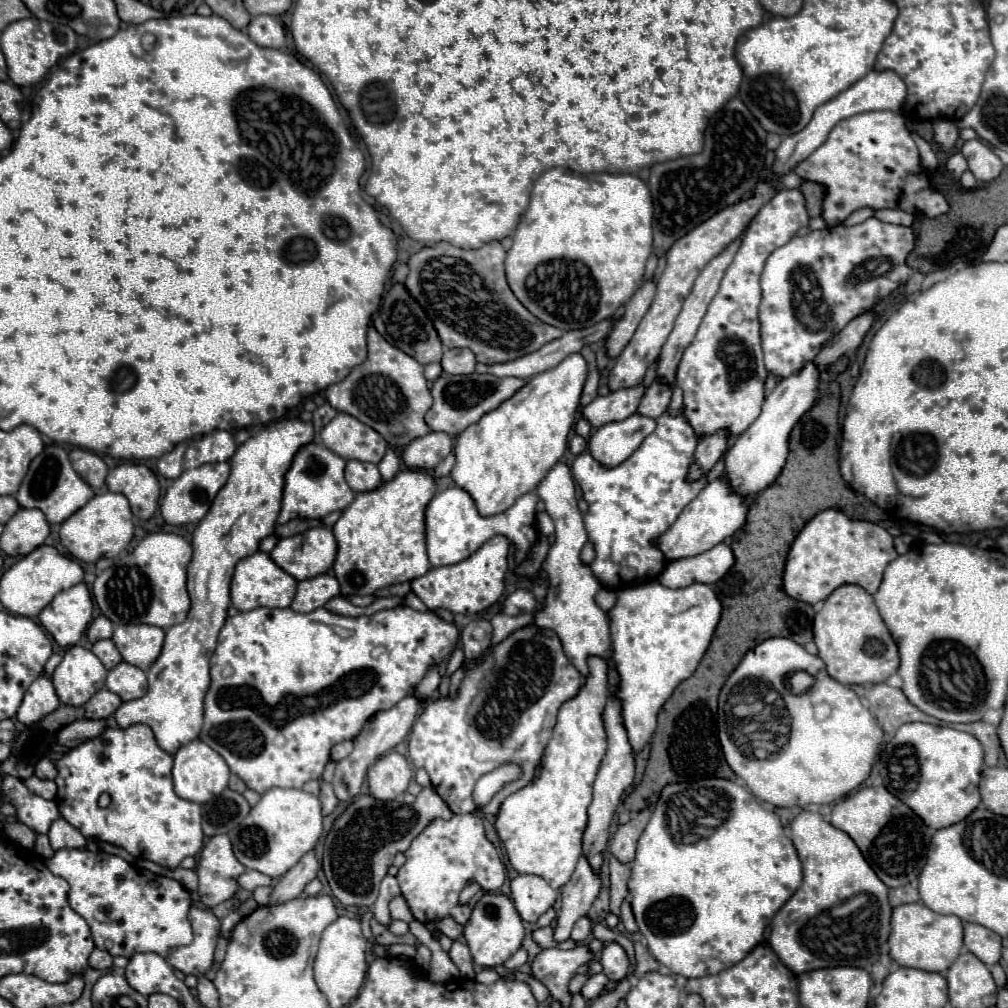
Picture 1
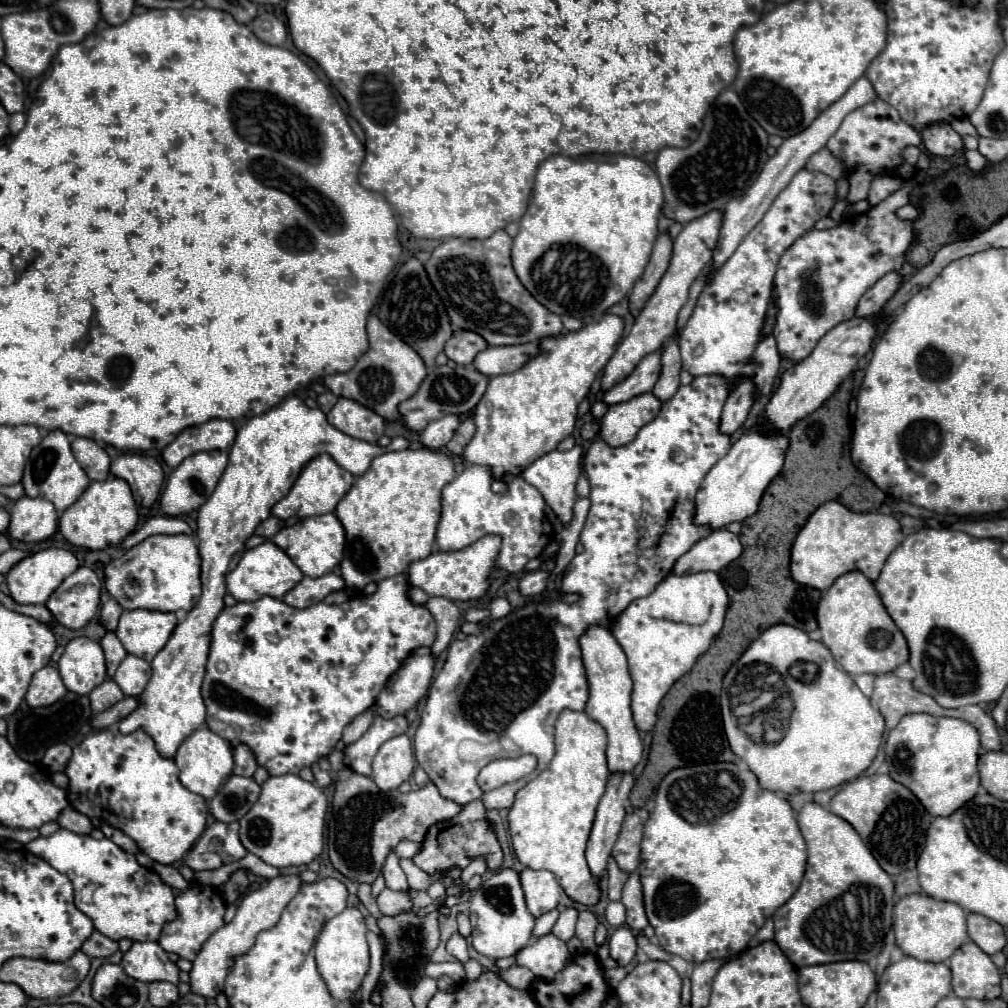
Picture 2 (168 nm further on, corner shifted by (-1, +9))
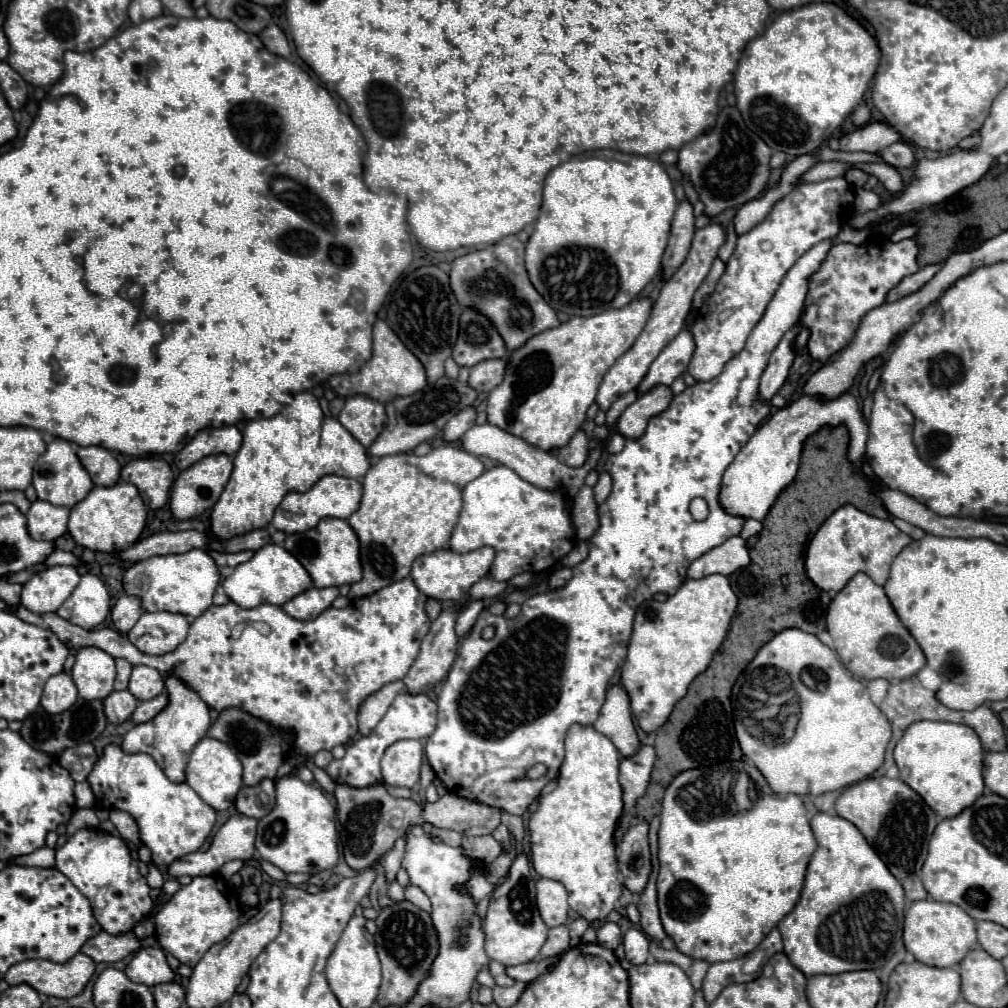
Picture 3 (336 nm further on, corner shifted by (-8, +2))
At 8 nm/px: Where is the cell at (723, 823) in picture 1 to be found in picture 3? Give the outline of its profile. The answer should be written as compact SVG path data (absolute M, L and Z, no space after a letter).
M690 769L682 771L666 789L664 799L662 799L662 813L660 813L660 831L658 831L658 909L660 909L660 919L664 925L666 935L676 943L676 949L684 955L688 955L692 961L708 961L708 963L718 963L718 961L732 961L738 957L748 955L750 951L756 949L756 945L778 925L778 921L788 915L794 909L794 903L798 903L800 893L802 893L802 883L806 877L806 867L816 849L816 839L810 831L810 823L806 817L806 809L802 805L802 799L798 795L784 795L776 797L768 789L754 801L754 807L748 811L740 811L736 807L736 801L732 797L732 779L726 775L726 769L718 771L706 771L706 769Z

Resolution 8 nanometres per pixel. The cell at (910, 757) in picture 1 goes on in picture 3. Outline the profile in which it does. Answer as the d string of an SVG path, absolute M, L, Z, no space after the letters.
M944 721L912 723L894 749L900 779L912 787L940 817L954 817L984 793L984 749L972 727Z

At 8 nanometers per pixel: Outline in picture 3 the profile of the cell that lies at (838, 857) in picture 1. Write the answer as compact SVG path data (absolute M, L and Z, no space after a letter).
M816 813L810 825L818 841L818 849L810 859L800 901L778 923L778 931L784 939L784 953L806 977L818 973L880 969L892 957L894 943L902 939L904 889L850 821L830 813Z

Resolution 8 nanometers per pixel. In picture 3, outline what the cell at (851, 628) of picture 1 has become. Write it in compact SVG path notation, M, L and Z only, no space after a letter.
M856 573L846 583L846 587L832 599L826 623L828 623L828 633L834 639L834 649L840 655L842 663L858 679L868 681L866 687L876 705L880 705L882 699L886 697L888 681L914 677L926 665L926 657L920 645L900 623L884 589L876 585L866 573Z

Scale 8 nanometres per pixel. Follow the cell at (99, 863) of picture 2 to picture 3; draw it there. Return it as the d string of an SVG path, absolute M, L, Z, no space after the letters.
M80 829L70 835L64 845L56 847L56 869L64 873L86 897L96 895L92 904L100 911L94 911L94 917L104 931L110 931L110 935L132 931L140 921L152 921L158 913L146 877L140 873L138 861L130 855L130 849L120 837L108 835L100 829Z

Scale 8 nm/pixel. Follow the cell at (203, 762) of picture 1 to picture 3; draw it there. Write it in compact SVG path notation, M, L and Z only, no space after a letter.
M204 737L190 753L190 759L186 765L186 783L216 811L228 809L242 787L242 763L234 755L234 751L226 747L226 743L218 743L218 739Z

